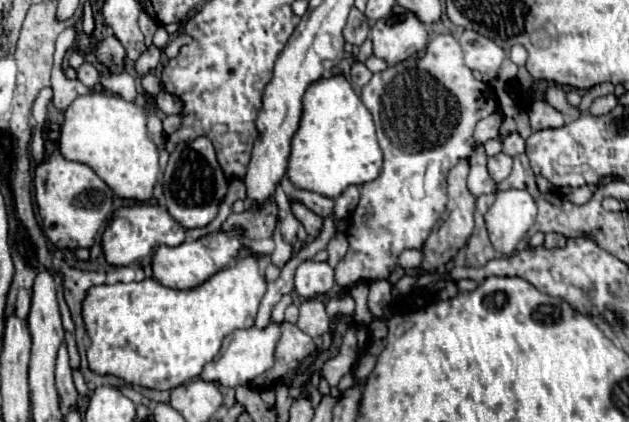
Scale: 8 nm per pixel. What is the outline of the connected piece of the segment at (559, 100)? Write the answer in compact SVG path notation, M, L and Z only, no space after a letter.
M549 88L547 94L545 94L545 100L547 100L549 104L553 104L553 108L563 110L563 114L567 114L567 116L575 116L575 114L577 114L577 108L573 108L573 106L567 104L565 92L563 92L561 88Z

